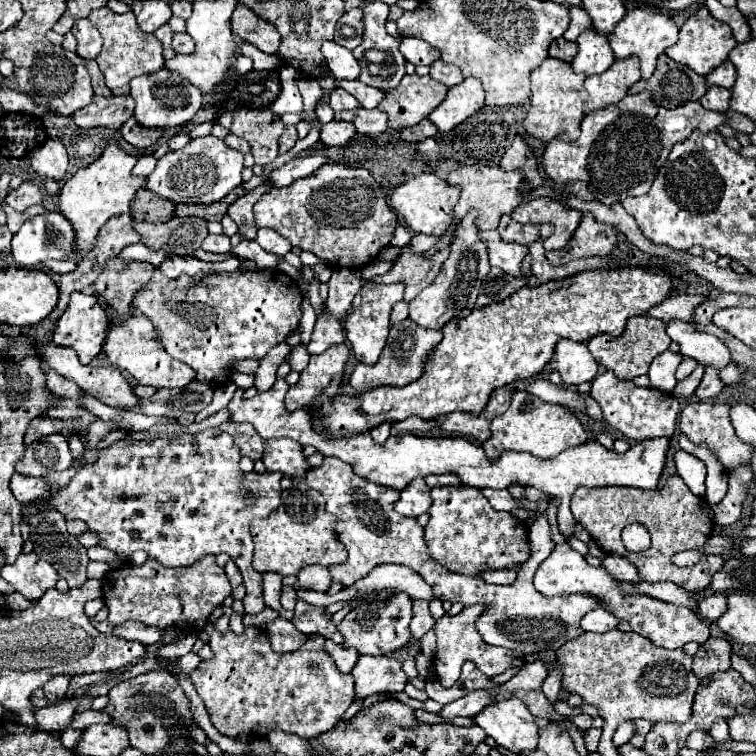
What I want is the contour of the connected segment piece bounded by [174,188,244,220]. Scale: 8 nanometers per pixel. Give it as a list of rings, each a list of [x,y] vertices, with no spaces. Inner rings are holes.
[[[234,188],[230,194],[226,194],[222,200],[214,204],[176,204],[174,216],[184,218],[184,216],[200,216],[204,220],[222,220],[228,212],[228,206],[244,194],[242,188]]]

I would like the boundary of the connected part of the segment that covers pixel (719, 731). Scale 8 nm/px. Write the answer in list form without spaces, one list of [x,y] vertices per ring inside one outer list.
[[[718,718],[718,720],[712,724],[710,736],[712,736],[716,742],[731,740],[730,736],[728,736],[728,720],[726,720],[726,718]]]

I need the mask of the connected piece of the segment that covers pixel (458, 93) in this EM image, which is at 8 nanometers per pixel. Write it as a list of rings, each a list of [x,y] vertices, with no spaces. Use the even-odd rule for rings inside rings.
[[[466,78],[462,84],[452,86],[448,90],[448,96],[438,108],[432,110],[428,120],[438,128],[440,134],[446,134],[482,106],[484,106],[484,88],[476,78]]]

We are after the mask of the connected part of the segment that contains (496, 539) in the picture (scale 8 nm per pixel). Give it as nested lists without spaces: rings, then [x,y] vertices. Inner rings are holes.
[[[444,486],[432,488],[432,508],[430,522],[426,530],[426,544],[430,554],[444,564],[452,572],[460,572],[466,576],[480,576],[482,570],[500,570],[500,568],[516,568],[528,558],[528,530],[524,522],[516,520],[510,512],[494,510],[488,500],[482,496],[482,490],[472,486]]]

